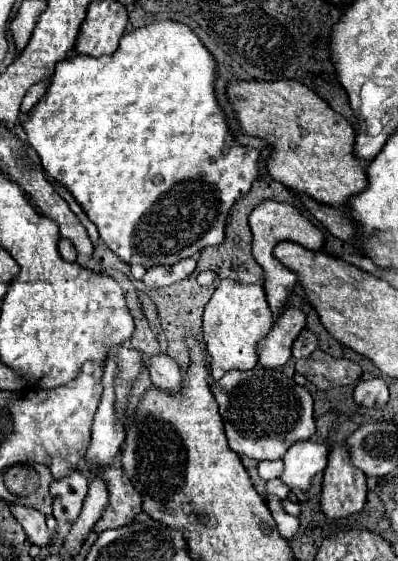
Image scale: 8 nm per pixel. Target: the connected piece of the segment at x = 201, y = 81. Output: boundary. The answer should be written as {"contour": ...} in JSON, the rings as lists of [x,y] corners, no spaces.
{"contour":[[[162,20],[162,22],[154,22],[154,24],[148,24],[148,26],[142,26],[142,28],[136,28],[128,34],[124,34],[118,50],[110,56],[92,58],[86,54],[70,54],[66,60],[58,62],[54,78],[48,86],[48,92],[34,106],[34,110],[28,112],[30,120],[26,120],[22,124],[22,128],[28,136],[28,144],[34,146],[34,150],[38,152],[38,156],[42,160],[42,168],[48,170],[48,174],[56,182],[60,182],[62,186],[66,186],[72,192],[72,196],[84,208],[88,218],[96,224],[100,238],[110,246],[110,250],[120,260],[124,260],[130,266],[142,264],[146,268],[150,268],[150,266],[158,266],[158,264],[174,264],[176,260],[198,254],[206,246],[220,244],[224,240],[224,226],[226,226],[226,216],[228,216],[230,208],[242,194],[246,194],[252,188],[252,182],[258,178],[260,150],[246,148],[246,146],[238,144],[236,138],[232,136],[226,114],[216,100],[216,90],[214,90],[216,76],[218,76],[216,60],[210,54],[210,50],[200,42],[200,38],[186,24]]]}

